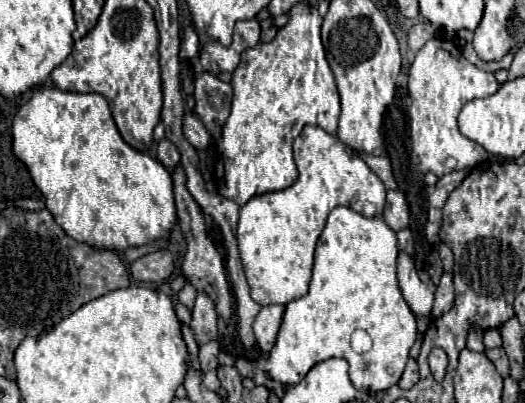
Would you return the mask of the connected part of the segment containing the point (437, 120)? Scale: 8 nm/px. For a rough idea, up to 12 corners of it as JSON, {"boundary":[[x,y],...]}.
{"boundary":[[433,38],[409,68],[409,132],[420,172],[441,178],[489,156],[459,132],[465,102],[495,74]]}

